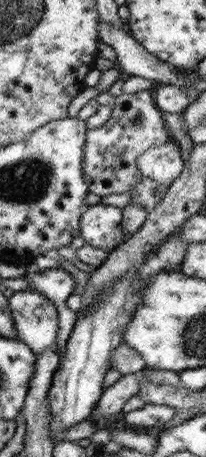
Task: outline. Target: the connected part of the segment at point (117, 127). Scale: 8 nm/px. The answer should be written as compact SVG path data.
M147 90L134 94L122 93L116 97L111 116L104 125L86 132L83 173L88 181L88 192L102 197L132 190L132 186L141 176L137 159L145 151L172 140L170 134L164 130L163 120L163 114L155 106L152 93Z

